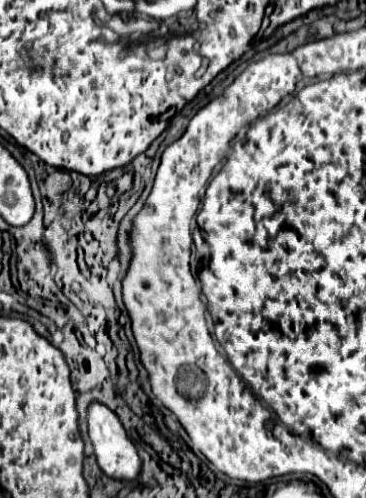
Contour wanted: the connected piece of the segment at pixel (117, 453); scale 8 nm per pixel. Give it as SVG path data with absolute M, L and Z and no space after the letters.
M93 402L89 406L87 422L89 422L89 436L91 436L91 442L93 442L93 448L95 448L95 456L97 456L97 462L101 466L101 470L113 480L135 482L139 478L139 474L141 474L141 458L137 454L135 444L129 440L125 428L121 426L117 414L113 414L107 406L103 406L99 402Z

